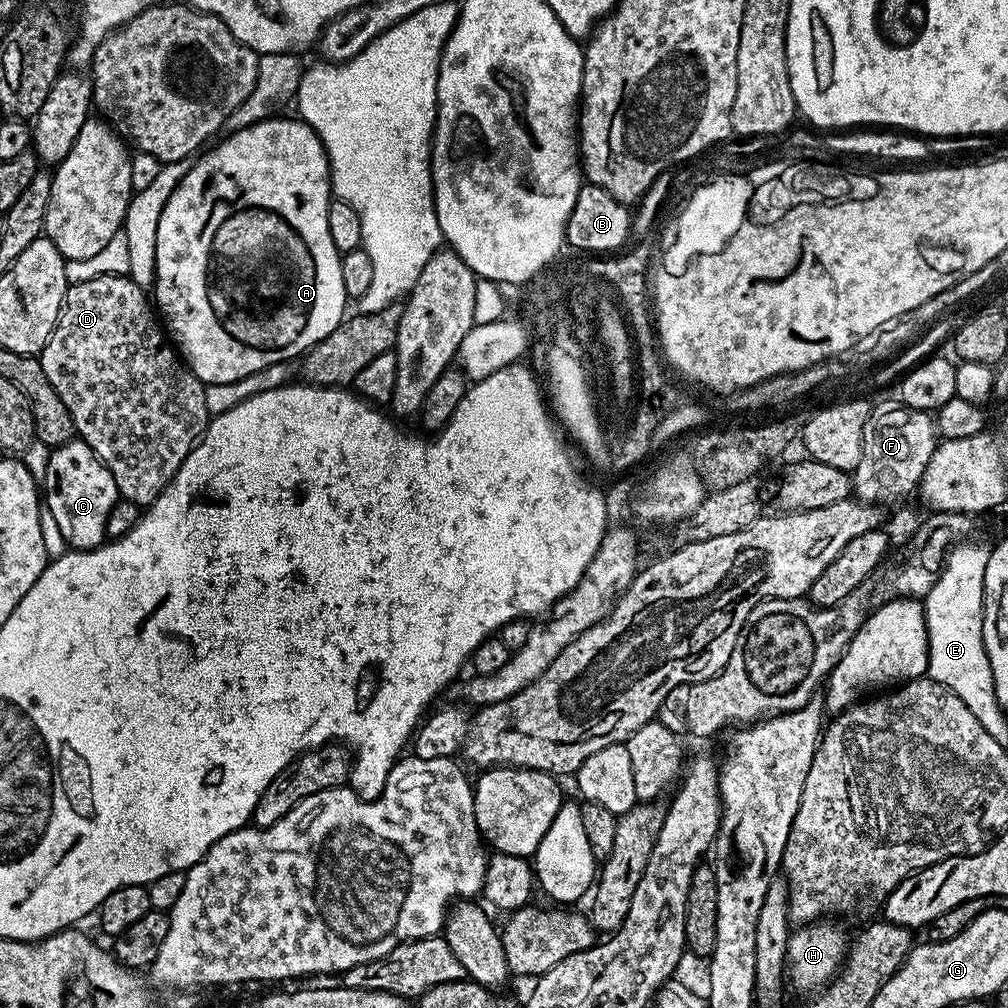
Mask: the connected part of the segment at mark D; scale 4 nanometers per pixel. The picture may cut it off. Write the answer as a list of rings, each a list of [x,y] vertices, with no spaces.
[[[127,275],[99,276],[86,282],[69,284],[64,295],[56,329],[53,330],[52,337],[46,342],[44,349],[38,353],[38,359],[42,370],[46,370],[46,378],[50,378],[50,386],[54,386],[54,390],[58,390],[58,398],[62,398],[62,402],[66,402],[66,410],[70,410],[70,418],[74,418],[76,436],[85,440],[96,451],[96,457],[110,470],[116,483],[117,493],[123,499],[139,506],[153,504],[158,498],[158,494],[162,494],[162,490],[174,478],[174,474],[178,474],[178,470],[184,459],[190,454],[193,444],[203,436],[210,417],[206,410],[205,385],[201,384],[192,369],[178,355],[177,349],[170,343],[169,337],[154,311],[154,304],[149,293],[145,289],[139,288]]]

